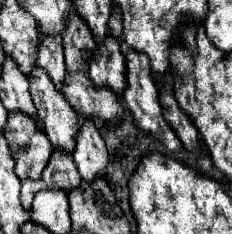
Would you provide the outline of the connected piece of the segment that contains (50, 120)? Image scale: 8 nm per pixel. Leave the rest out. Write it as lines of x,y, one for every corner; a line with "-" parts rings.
35,65
31,71
29,85
35,109
41,117
41,127
51,145
71,153
75,149
75,131
79,129
79,117
75,109
71,109
67,99
59,93
51,77
39,65

